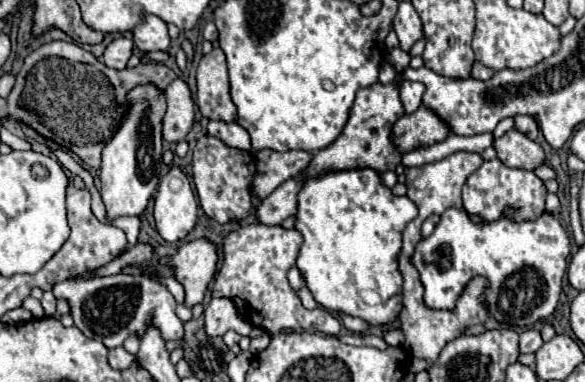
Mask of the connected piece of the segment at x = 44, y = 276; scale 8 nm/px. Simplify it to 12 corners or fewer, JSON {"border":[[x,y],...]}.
{"border":[[86,189],[66,195],[70,237],[32,275],[50,291],[126,251],[126,235],[100,223]]}

